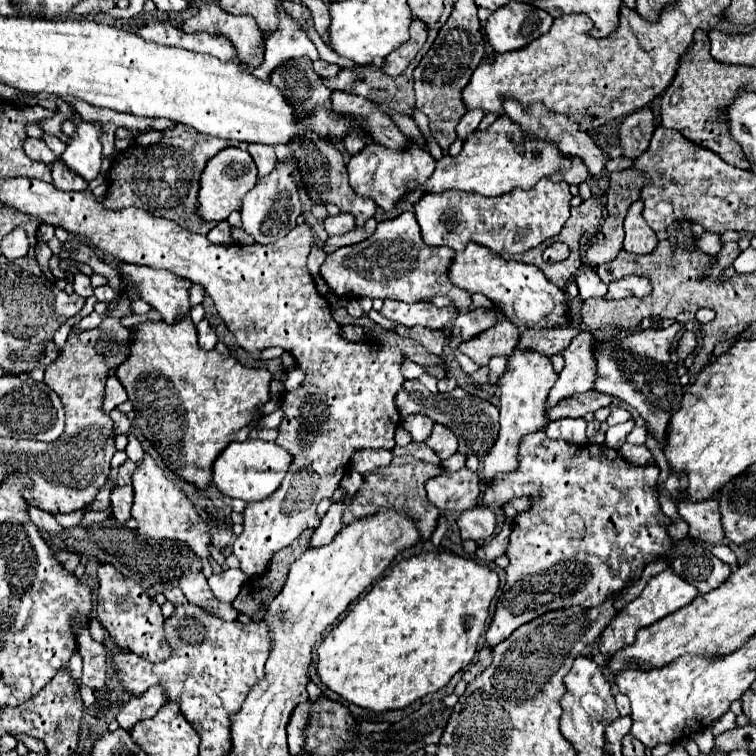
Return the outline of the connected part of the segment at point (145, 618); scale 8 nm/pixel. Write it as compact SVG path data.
M110 564L98 568L98 600L96 612L100 624L108 630L112 642L120 648L126 648L150 662L162 662L170 656L170 646L164 646L164 628L156 620L156 608L160 608L136 582L124 582L124 574Z

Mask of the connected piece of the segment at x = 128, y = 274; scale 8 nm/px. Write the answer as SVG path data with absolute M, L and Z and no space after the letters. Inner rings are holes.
M124 264L124 280L132 282L138 288L142 300L156 308L164 322L176 324L180 318L190 314L192 304L188 290L192 282L188 282L186 278L168 274L168 270Z

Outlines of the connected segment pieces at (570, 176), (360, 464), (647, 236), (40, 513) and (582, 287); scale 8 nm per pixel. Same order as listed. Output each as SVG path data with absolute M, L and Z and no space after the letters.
M572 158L572 170L566 170L566 172L560 172L556 174L552 180L554 182L566 182L566 184L574 184L574 186L580 186L582 182L586 182L588 178L588 168L584 166L584 162L580 162L580 158Z
M360 450L352 456L352 468L360 474L370 472L374 468L386 466L392 460L392 452L390 450Z
M634 202L628 210L628 216L624 220L624 250L632 252L632 254L652 254L658 246L658 238L652 232L652 228L646 224L646 220L642 218L642 208L644 202Z
M30 506L30 520L40 528L40 530L46 530L46 532L60 532L62 530L62 526L56 522L56 518L52 516L52 514L48 514L48 512L44 512L44 510L40 510L40 508L34 508L34 506Z
M584 268L576 274L574 278L578 290L580 290L580 298L588 300L588 298L600 298L606 294L608 286L600 280L600 276L596 274L594 268Z

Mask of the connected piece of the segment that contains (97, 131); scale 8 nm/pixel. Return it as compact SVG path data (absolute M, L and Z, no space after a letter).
M80 120L76 130L70 138L62 160L74 172L78 172L84 180L94 180L100 174L100 160L102 160L102 126L96 122Z

